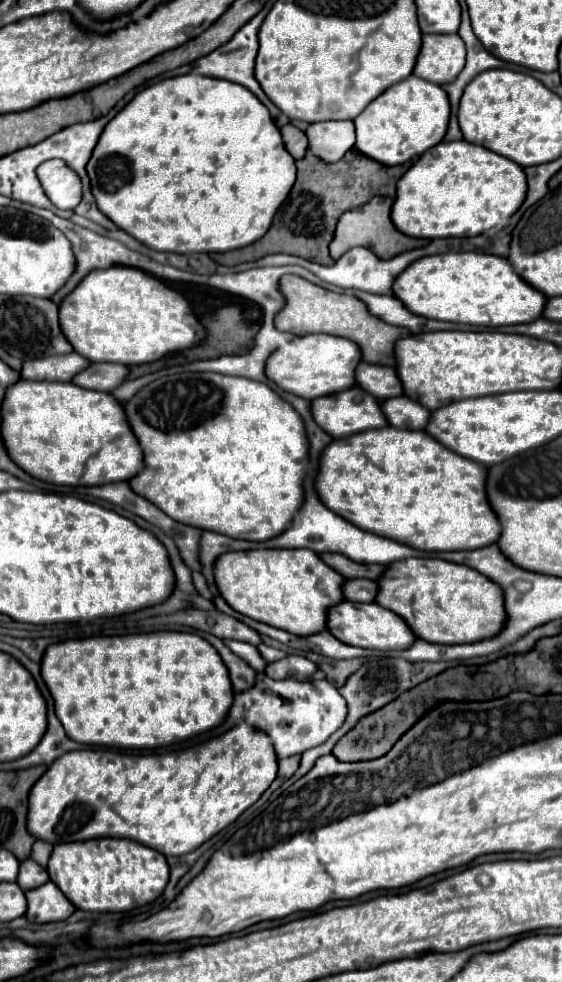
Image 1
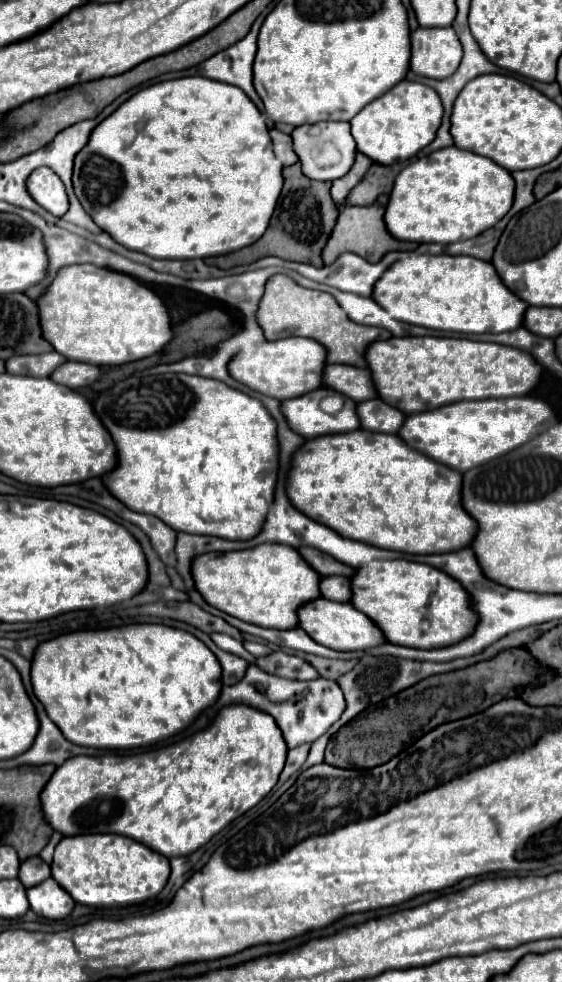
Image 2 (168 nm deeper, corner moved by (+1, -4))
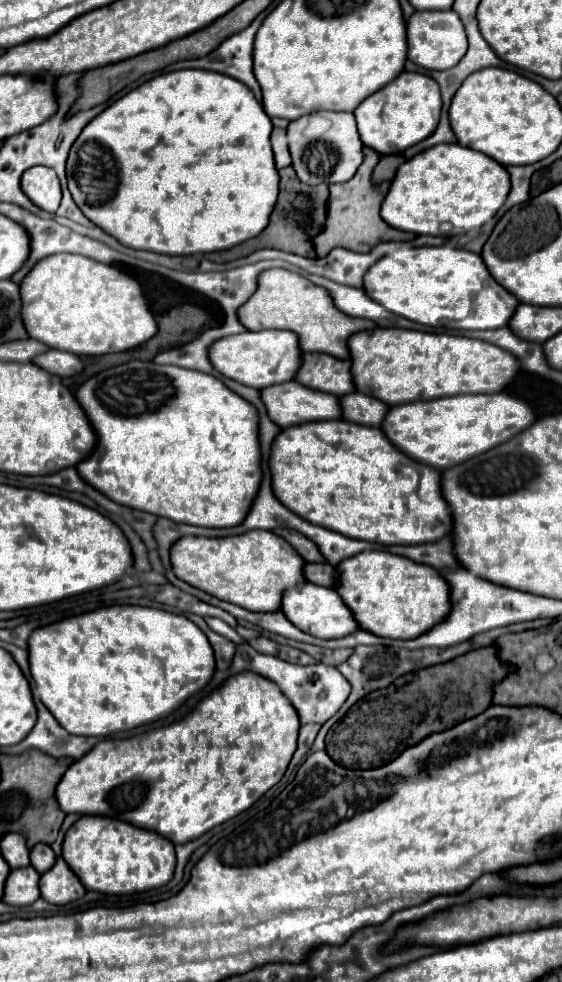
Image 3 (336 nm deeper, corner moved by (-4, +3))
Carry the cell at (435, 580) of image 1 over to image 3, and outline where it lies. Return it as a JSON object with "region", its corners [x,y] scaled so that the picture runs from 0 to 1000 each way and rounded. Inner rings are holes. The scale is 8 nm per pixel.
{"region":[[[651,561],[598,577],[598,602],[648,643],[690,651],[740,651],[801,626],[801,596],[765,575],[690,561]]]}

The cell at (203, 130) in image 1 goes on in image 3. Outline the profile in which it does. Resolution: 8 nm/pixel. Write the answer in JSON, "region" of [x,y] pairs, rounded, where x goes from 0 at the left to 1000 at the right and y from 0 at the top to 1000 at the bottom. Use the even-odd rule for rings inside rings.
{"region":[[[367,70],[288,74],[214,99],[149,129],[117,166],[121,192],[146,217],[224,252],[295,260],[413,254],[477,229],[495,201],[498,180],[480,135],[480,119],[431,82]]]}

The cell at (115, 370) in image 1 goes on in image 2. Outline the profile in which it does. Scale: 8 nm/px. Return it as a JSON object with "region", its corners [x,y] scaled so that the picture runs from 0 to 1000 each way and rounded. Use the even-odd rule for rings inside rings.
{"region":[[[119,369],[98,375],[98,379],[87,385],[119,395],[148,395],[176,385],[176,375],[151,369]]]}

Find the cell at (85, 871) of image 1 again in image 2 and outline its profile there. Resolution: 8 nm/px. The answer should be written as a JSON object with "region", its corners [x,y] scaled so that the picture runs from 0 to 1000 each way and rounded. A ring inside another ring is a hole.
{"region":[[[141,849],[112,853],[98,864],[91,880],[94,894],[116,904],[141,921],[158,923],[226,923],[254,919],[283,910],[301,894],[301,876],[212,849]]]}

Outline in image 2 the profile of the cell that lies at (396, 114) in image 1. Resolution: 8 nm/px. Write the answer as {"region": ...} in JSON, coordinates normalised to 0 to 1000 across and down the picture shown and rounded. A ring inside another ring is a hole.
{"region":[[[714,81],[692,94],[657,104],[632,120],[625,120],[625,136],[635,153],[674,167],[699,167],[738,159],[749,151],[770,145],[785,126],[788,108],[778,94],[749,84]]]}

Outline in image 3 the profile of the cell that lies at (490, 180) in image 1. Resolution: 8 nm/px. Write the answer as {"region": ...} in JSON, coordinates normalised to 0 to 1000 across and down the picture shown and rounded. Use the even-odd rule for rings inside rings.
{"region":[[[786,146],[722,164],[705,174],[676,219],[690,229],[712,235],[808,241],[872,225],[900,207],[904,197],[907,178],[897,168],[819,146]]]}

